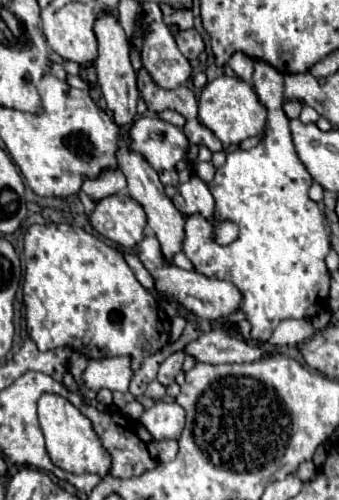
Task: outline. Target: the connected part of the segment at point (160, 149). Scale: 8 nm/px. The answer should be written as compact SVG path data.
M140 117L126 131L130 149L138 151L156 171L168 171L184 159L188 139L172 123L158 117Z

